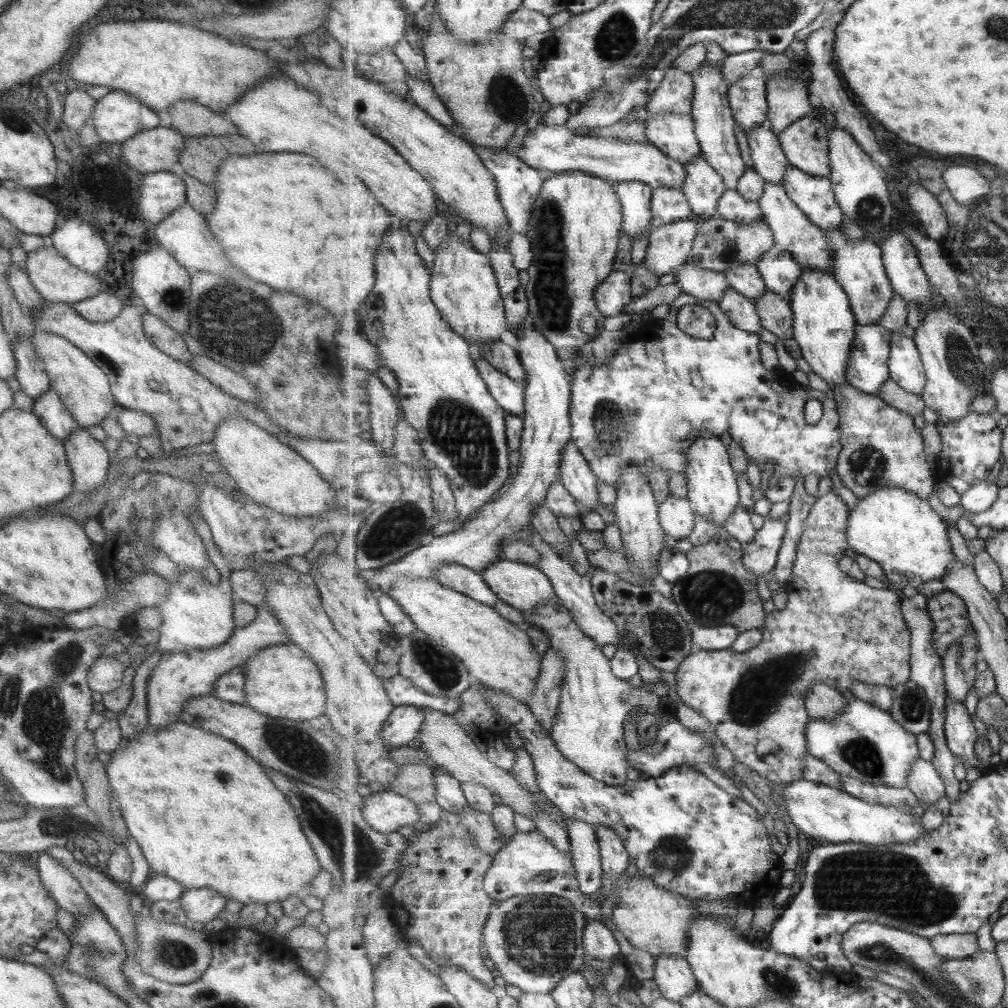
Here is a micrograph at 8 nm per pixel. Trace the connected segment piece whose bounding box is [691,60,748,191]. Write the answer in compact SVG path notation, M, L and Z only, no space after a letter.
M724 60L718 68L711 68L707 61L700 70L693 73L694 85L694 109L691 113L696 121L696 135L702 146L702 152L708 159L708 163L724 178L729 190L737 191L741 178L748 169L743 162L739 142L737 142L736 120L730 105L729 87L723 76Z

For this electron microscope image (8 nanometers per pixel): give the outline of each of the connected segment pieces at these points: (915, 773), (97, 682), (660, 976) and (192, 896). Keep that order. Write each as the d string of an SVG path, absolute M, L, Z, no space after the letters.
M921 757L910 770L908 788L919 797L925 808L932 807L947 795L946 784L937 772L934 761L929 762Z
M97 657L87 670L86 682L93 692L111 692L121 686L125 664L117 661L114 657Z
M681 955L657 957L653 979L663 997L679 1003L700 988L692 966Z
M190 889L179 898L181 910L190 924L205 923L215 919L225 908L227 900L217 892L207 889Z

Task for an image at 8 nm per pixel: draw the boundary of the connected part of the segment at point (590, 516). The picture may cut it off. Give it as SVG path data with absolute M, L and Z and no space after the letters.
M574 443L565 449L561 459L560 480L577 502L584 506L585 513L581 518L583 528L601 532L605 530L605 520L597 512L597 506L602 505L597 488L599 480L595 483L596 477L589 462Z

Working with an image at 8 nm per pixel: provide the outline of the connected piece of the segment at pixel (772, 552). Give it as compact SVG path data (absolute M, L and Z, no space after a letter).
M788 516L777 520L765 518L763 527L758 529L755 541L744 552L744 565L756 576L765 576L775 570L783 536L787 532L787 521Z

